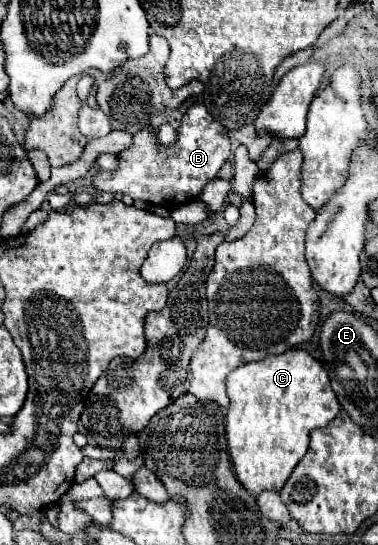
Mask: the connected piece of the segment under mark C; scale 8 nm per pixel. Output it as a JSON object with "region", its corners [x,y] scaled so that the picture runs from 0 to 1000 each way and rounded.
{"region":[[[770,639],[738,653],[706,653],[696,661],[653,664],[622,675],[601,690],[601,727],[611,734],[601,752],[601,771],[595,771],[606,837],[611,837],[627,881],[669,910],[680,910],[690,899],[738,903],[754,881],[780,862],[786,848],[807,837],[817,818],[817,793],[828,785],[865,782],[902,752],[892,727],[876,716],[865,679],[802,639]]]}

